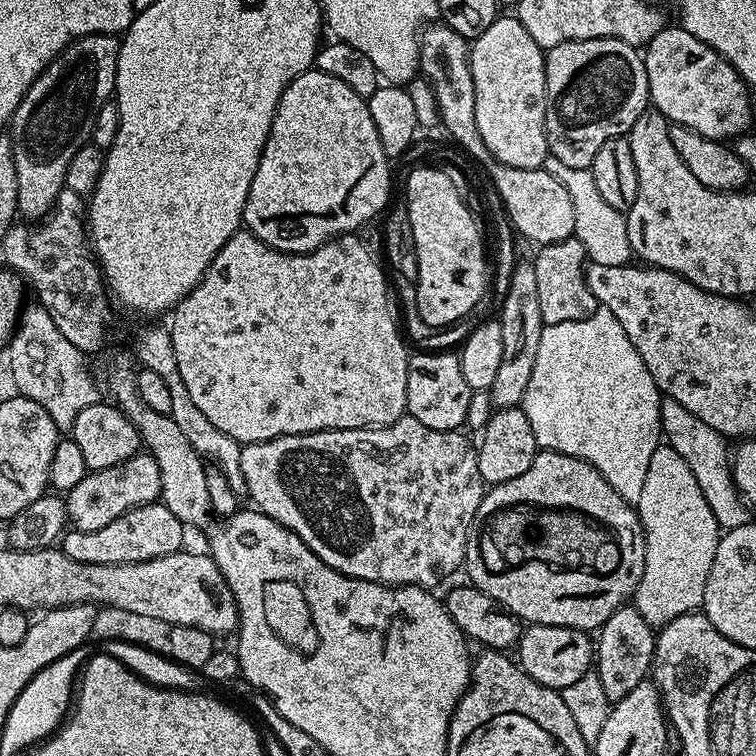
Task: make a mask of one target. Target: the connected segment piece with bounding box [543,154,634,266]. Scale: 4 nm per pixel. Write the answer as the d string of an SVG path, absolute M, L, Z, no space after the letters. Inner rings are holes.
M549 154L544 160L544 170L560 180L574 205L574 239L584 244L584 255L591 263L598 266L622 266L633 259L634 253L630 246L627 215L614 206L610 206L598 191L591 169L563 165L558 158Z

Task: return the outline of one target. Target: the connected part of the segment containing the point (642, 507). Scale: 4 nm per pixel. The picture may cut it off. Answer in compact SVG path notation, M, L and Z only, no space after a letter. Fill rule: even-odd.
M661 442L654 450L654 454L650 454L650 466L646 469L646 483L642 485L642 498L638 505L638 511L640 521L644 527L644 537L646 538L646 562L642 568L642 578L638 582L634 593L634 607L645 622L652 625L653 629L659 630L674 618L678 618L687 612L695 612L703 605L706 578L710 578L710 566L714 566L714 550L718 550L722 529L719 522L714 518L710 506L706 506L706 497L702 495L702 490L698 487L698 481L694 478L694 470L690 470L690 466L686 466L686 458L682 458L682 454L678 454L678 450L674 450L667 442Z

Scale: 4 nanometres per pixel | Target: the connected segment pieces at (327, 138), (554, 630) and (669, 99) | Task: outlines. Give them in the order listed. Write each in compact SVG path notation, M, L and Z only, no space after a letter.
M325 72L298 74L278 102L258 170L254 170L254 182L250 182L250 194L246 194L243 227L279 252L313 252L337 236L355 233L356 228L375 221L389 207L392 172L388 164L390 157L378 142L367 99Z
M528 624L520 633L520 642L514 649L514 656L520 669L530 674L534 682L562 690L566 686L574 686L574 682L578 682L578 678L582 678L593 667L594 640L583 628Z
M665 26L643 49L648 98L672 124L686 126L711 140L735 141L752 124L752 96L744 79L718 50L706 46L694 34L679 26Z

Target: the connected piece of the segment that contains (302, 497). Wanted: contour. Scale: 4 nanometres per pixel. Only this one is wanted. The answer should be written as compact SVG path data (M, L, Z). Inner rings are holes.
M405 414L384 428L335 428L325 432L307 432L301 436L279 436L266 442L246 444L240 450L244 492L256 503L253 504L255 511L266 513L280 525L290 529L292 533L298 534L306 546L319 551L322 562L325 562L326 566L350 578L358 578L366 582L393 586L409 584L432 590L437 587L435 584L442 583L447 576L452 576L456 571L464 568L468 531L486 491L482 474L478 474L477 445L473 441L471 444L462 433L464 432L460 430L454 432L430 430L430 426L422 426L418 418Z

